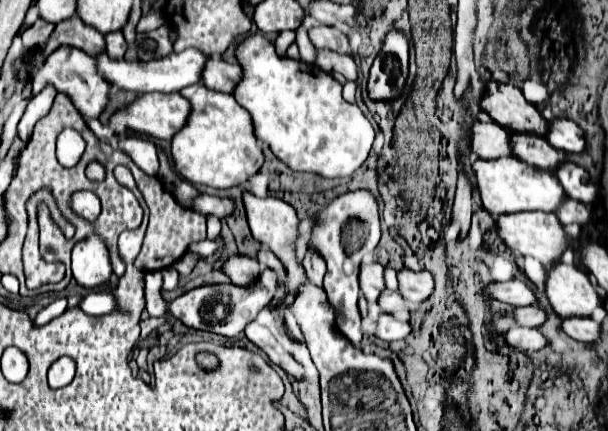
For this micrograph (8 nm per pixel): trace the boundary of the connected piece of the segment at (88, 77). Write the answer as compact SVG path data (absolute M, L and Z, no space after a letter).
M61 46L45 58L45 64L39 68L39 72L32 79L33 94L36 95L45 84L53 84L57 88L57 92L67 94L69 100L73 102L73 106L77 106L77 110L89 118L99 118L99 114L103 112L103 108L107 104L109 90L111 90L111 86L93 68L93 58L73 46Z

